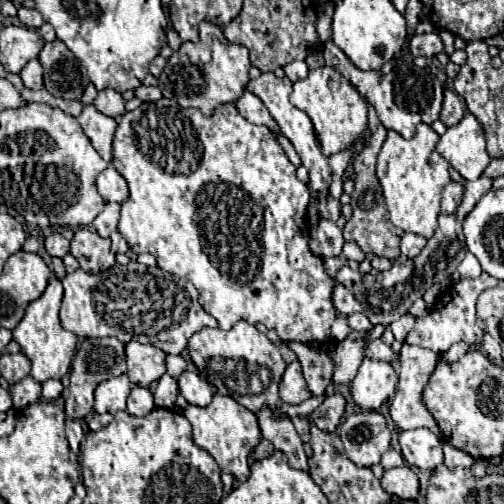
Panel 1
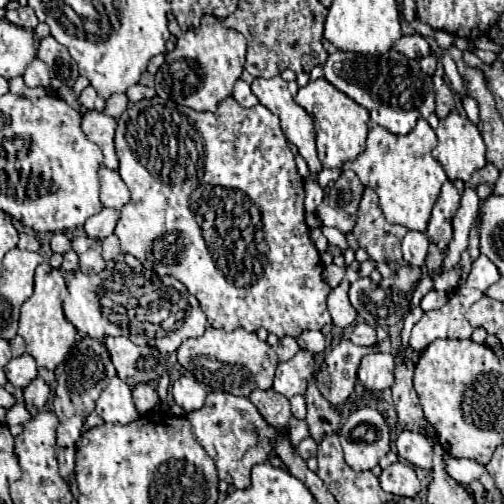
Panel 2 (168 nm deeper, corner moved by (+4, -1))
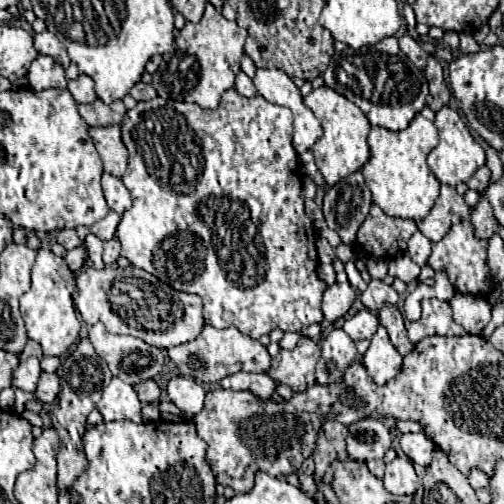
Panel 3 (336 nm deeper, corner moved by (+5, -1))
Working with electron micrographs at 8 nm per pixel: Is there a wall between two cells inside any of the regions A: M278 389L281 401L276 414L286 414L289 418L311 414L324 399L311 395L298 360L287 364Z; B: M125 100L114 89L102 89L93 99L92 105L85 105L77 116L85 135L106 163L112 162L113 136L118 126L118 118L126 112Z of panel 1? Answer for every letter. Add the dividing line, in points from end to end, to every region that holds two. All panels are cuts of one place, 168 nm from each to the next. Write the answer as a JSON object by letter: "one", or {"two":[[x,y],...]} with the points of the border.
{"A":{"two":[[312,396],[297,404],[288,404],[281,401]]},"B":{"two":[[92,105],[105,114],[117,120]]}}

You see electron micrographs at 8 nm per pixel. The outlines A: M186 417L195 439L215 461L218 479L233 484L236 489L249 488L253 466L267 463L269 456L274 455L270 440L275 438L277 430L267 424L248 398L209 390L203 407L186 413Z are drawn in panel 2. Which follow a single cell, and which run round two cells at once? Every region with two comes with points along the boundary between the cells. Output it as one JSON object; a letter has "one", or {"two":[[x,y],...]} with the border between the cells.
{"A":"one"}

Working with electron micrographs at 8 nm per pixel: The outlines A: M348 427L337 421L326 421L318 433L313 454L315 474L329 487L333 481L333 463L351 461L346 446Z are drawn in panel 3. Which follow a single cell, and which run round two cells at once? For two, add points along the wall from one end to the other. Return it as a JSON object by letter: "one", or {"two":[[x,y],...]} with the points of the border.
{"A":"one"}

